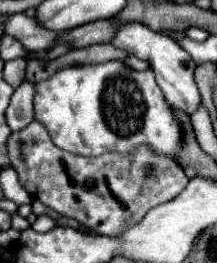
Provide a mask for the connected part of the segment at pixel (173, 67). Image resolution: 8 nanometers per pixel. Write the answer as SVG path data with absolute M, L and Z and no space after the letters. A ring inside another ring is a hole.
M127 23L127 25L119 27L119 31L117 31L117 35L115 35L115 39L111 43L115 47L127 51L129 55L135 55L135 57L149 63L149 67L155 73L155 81L161 87L161 91L163 91L165 99L169 101L169 105L173 105L175 109L179 109L179 111L183 111L187 115L193 115L199 109L201 95L199 95L199 89L195 85L195 79L193 79L195 63L189 57L189 53L185 49L181 49L177 45L177 41L173 41L171 35L155 33L155 31L151 31L149 27L145 27L141 23Z

